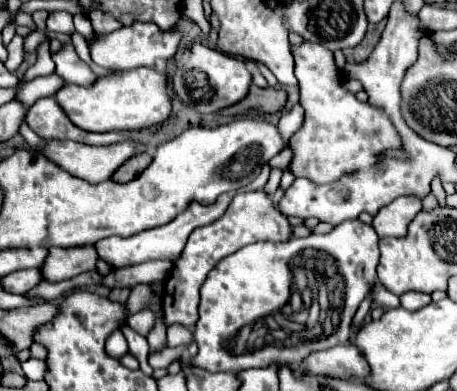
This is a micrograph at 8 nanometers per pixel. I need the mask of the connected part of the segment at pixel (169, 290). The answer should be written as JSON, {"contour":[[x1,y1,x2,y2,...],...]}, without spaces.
{"contour":[[266,191,236,193,230,207,218,221,214,221,208,227,200,227,190,235,180,259,174,263,174,269,168,281,164,283,164,293,162,293,162,305,166,309,164,311,166,325,182,323,186,327,194,327,194,323,198,321,200,285,204,283,208,271,214,269,214,265,220,259,236,253,248,243,256,243,256,241,276,241,278,243,278,241,288,241,290,237,292,237,290,221,280,213,280,209,274,205,272,197]]}

